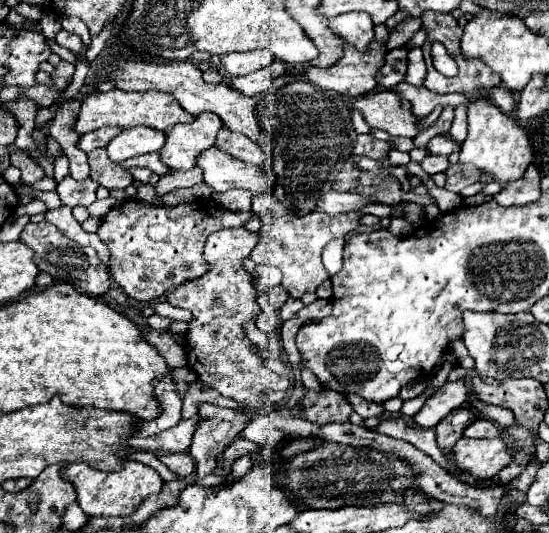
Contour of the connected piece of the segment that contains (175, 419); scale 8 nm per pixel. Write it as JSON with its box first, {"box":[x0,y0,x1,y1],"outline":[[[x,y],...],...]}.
{"box":[134,375,182,437],"outline":[[[166,375],[162,381],[154,381],[154,391],[163,412],[156,419],[143,423],[139,431],[136,431],[134,437],[149,437],[163,430],[169,429],[178,424],[181,420],[182,401],[176,395],[176,387]]]}

